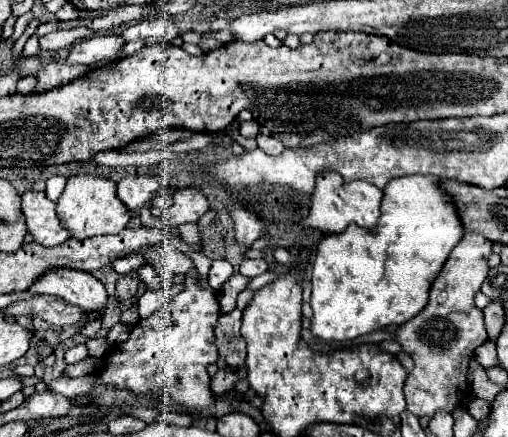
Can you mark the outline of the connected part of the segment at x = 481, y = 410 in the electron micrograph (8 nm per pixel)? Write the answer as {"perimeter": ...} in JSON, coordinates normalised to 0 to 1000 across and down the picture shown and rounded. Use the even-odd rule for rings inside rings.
{"perimeter":[[[937,908],[917,936],[921,936],[921,945],[925,945],[937,963],[949,963],[949,959],[965,945],[965,922],[953,918],[953,913],[941,913],[941,908]]]}

